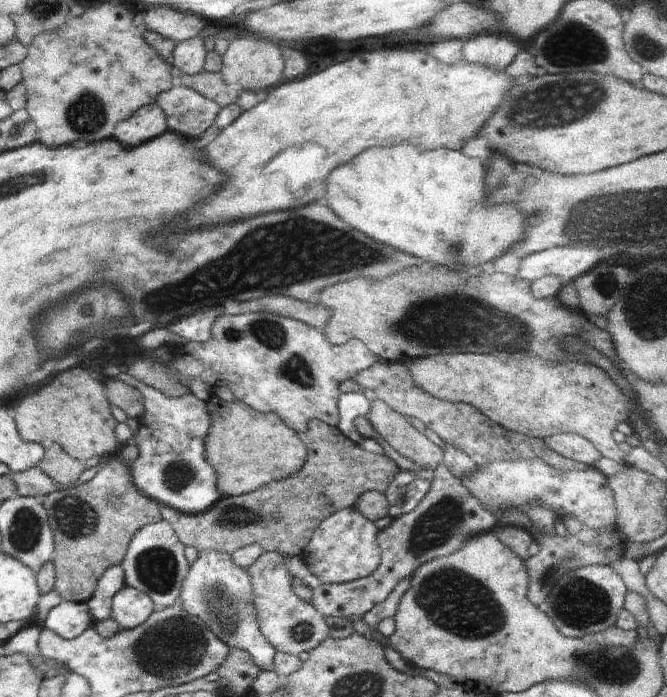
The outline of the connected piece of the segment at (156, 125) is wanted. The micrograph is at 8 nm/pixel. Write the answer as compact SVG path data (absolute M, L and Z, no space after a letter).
M158 104L142 106L128 120L120 122L114 128L114 138L118 140L118 144L138 146L169 131L169 121Z

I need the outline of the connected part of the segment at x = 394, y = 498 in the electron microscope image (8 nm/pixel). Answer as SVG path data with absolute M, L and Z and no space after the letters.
M399 470L385 492L388 500L387 515L396 519L411 512L430 491L431 481L410 471Z

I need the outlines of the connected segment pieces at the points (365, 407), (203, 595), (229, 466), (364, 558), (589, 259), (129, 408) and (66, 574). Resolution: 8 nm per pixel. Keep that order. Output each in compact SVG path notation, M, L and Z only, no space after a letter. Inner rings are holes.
M354 392L348 394L340 394L338 398L338 414L339 423L337 428L353 443L360 442L362 435L356 430L354 420L359 416L366 416L370 412L371 401L369 401L363 393Z
M204 550L190 564L190 570L180 588L179 603L190 614L206 624L206 627L232 649L243 649L252 656L258 670L272 671L274 648L262 636L256 622L256 606L252 594L250 574L232 562L231 554Z
M215 392L214 402L208 403L208 416L210 416L210 432L206 436L206 462L218 472L216 486L221 496L236 496L258 490L272 480L282 480L296 474L306 462L306 446L294 430L290 430L276 414L258 414L242 404L240 400L232 402L220 399L219 392Z
M354 507L342 508L322 520L299 558L306 564L310 574L322 582L341 584L365 578L373 574L381 562L379 530L374 521L362 516Z
M550 248L524 258L516 276L530 283L548 275L560 276L566 282L588 273L596 262L598 254L592 248Z
M106 378L102 382L107 390L109 403L123 410L126 415L136 420L140 419L144 406L142 394L132 385L124 384L116 378Z
M112 459L82 486L50 492L41 499L53 534L55 589L63 601L89 601L106 568L126 558L136 532L162 520L160 505L134 486L130 469L122 459ZM110 494L118 494L122 502L108 506Z

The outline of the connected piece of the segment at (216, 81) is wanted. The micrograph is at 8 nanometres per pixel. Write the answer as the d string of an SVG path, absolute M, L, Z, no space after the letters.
M205 69L196 76L183 74L179 80L202 97L216 102L220 108L236 103L242 92L238 86L225 84L220 73L206 72Z

